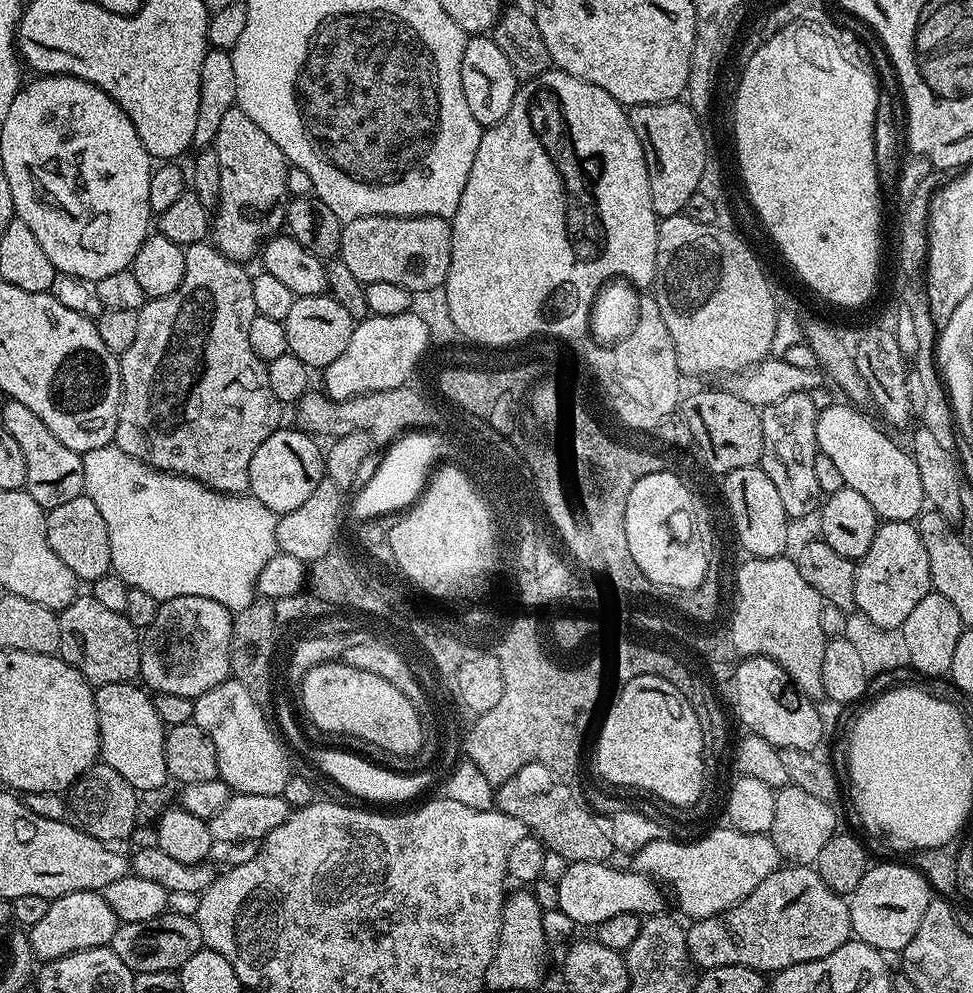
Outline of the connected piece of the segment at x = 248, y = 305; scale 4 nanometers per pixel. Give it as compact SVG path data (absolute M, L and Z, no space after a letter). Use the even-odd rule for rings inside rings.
M189 244L184 248L186 270L182 274L182 282L174 294L154 296L145 299L143 306L138 309L138 331L134 343L119 356L120 362L120 409L118 410L118 426L114 443L130 458L138 458L151 468L160 472L173 472L176 476L185 476L205 484L216 492L229 494L244 494L248 492L248 479L250 478L250 458L254 458L254 450L270 438L276 429L281 427L280 411L282 405L278 398L274 398L274 390L270 390L268 365L260 360L258 354L250 348L250 324L256 317L254 306L254 290L252 289L252 276L247 272L245 265L238 260L231 260L226 254L216 249L215 244Z

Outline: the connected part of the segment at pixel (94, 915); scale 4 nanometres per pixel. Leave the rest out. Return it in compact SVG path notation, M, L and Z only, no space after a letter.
M75 892L49 903L46 915L28 932L32 954L37 961L47 962L82 950L111 945L118 927L110 902L100 892Z

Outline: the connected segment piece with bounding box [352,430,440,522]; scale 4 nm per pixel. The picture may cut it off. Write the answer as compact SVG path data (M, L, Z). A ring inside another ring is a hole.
M416 430L405 434L395 442L387 445L384 457L376 468L376 473L363 481L364 489L356 496L352 504L352 512L357 516L357 521L365 522L375 520L376 517L387 516L396 504L408 504L412 496L416 496L416 488L420 488L420 480L424 477L424 470L428 462L436 456L439 450L439 435L435 431Z

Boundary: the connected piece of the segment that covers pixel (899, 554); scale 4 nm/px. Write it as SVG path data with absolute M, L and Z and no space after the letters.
M907 520L883 521L874 534L874 542L870 542L870 550L866 550L866 554L856 565L856 611L866 614L876 627L903 629L906 618L910 618L910 613L914 611L914 606L918 606L918 602L922 602L922 598L926 598L926 594L931 591L930 561L926 559L926 546L922 546L920 531L915 523Z

